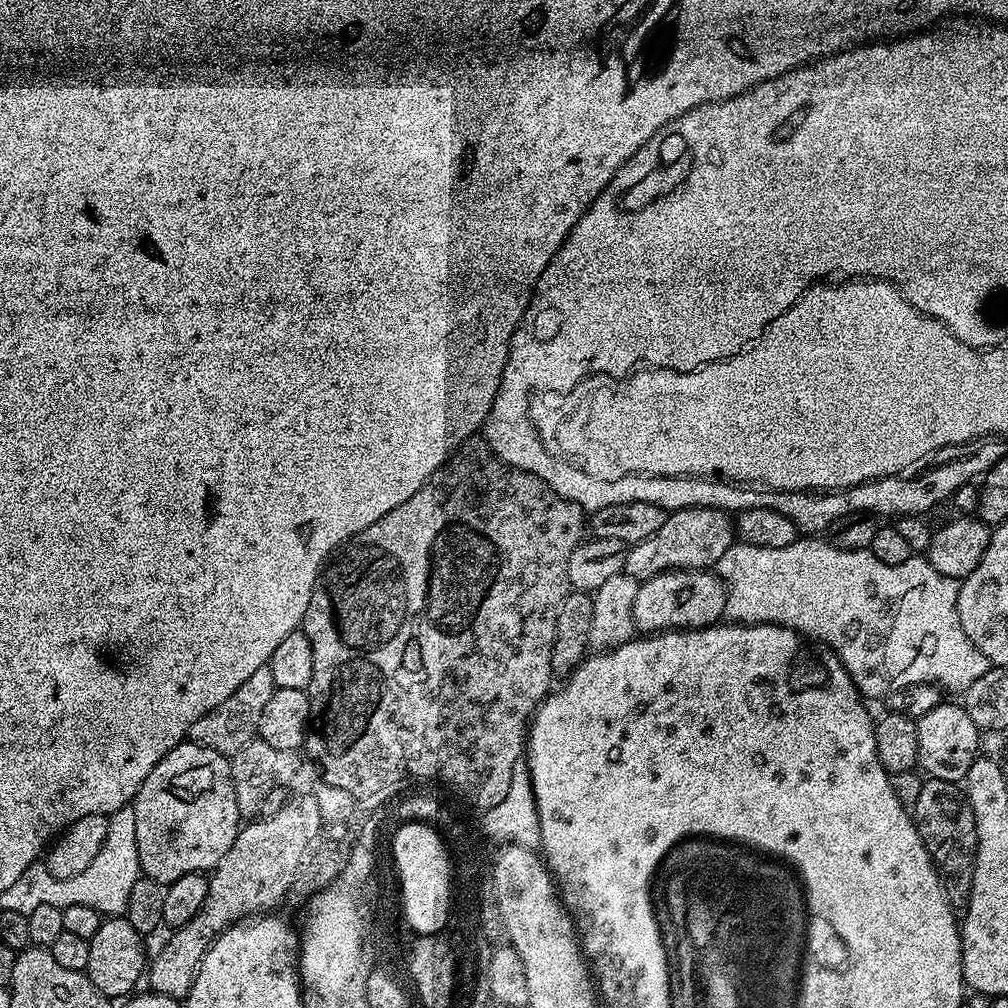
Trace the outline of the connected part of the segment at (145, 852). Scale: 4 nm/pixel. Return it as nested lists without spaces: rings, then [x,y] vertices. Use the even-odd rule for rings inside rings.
[[[181,742],[171,748],[150,770],[146,782],[138,790],[131,805],[134,830],[138,838],[138,862],[145,877],[167,886],[191,872],[211,873],[217,862],[234,846],[234,838],[242,827],[238,798],[234,798],[234,782],[229,757],[216,749],[195,742]]]

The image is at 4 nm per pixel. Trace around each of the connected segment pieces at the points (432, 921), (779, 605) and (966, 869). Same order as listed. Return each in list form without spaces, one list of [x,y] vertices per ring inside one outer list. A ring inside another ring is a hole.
[[[419,822],[416,824],[403,823],[400,836],[396,836],[396,854],[391,858],[394,865],[394,872],[400,875],[400,892],[398,888],[398,900],[404,903],[404,916],[402,920],[412,932],[423,930],[423,932],[432,932],[435,928],[440,928],[440,923],[444,921],[444,911],[448,908],[449,881],[446,877],[449,875],[449,866],[446,862],[446,856],[450,852],[449,845],[445,837],[439,836],[437,829],[429,823]]]
[[[797,538],[790,546],[778,546],[777,548],[733,542],[730,550],[726,550],[722,558],[718,558],[714,571],[724,581],[724,588],[728,592],[724,614],[729,621],[738,624],[780,624],[783,628],[795,628],[809,641],[822,644],[830,649],[840,659],[842,666],[850,674],[854,686],[865,698],[871,698],[871,696],[887,698],[894,690],[915,684],[939,684],[944,690],[948,688],[963,690],[969,688],[976,679],[982,678],[982,674],[986,674],[990,667],[986,654],[982,654],[982,650],[978,650],[978,646],[974,646],[974,642],[966,638],[966,630],[962,630],[962,622],[958,618],[960,584],[938,574],[938,570],[934,570],[934,566],[930,566],[930,562],[923,555],[914,554],[898,566],[886,566],[886,562],[878,562],[878,558],[874,558],[871,550],[862,552],[842,550],[835,548],[824,538]]]
[[[925,779],[921,786],[918,802],[910,809],[918,834],[926,850],[938,865],[942,877],[944,894],[953,906],[967,905],[972,893],[972,879],[976,865],[976,819],[965,793],[960,792],[950,780]]]

